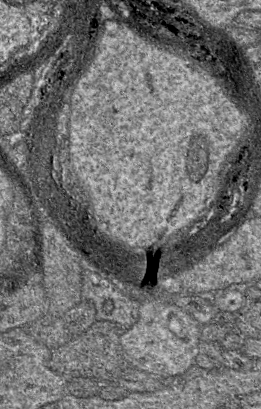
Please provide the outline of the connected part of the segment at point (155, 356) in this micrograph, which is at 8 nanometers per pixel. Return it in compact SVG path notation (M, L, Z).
M151 296L140 302L138 321L123 330L120 345L129 367L165 380L176 379L193 365L200 342L201 325L187 312L169 302Z

